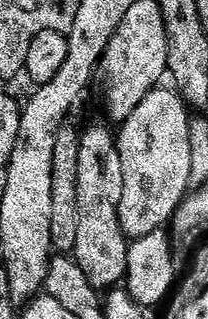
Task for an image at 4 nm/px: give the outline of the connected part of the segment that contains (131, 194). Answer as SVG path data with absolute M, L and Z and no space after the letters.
M172 88L151 90L129 113L116 134L119 159L123 163L123 199L117 204L121 230L130 239L151 235L156 229L165 229L174 220L177 208L190 192L191 143L190 112L181 94Z

